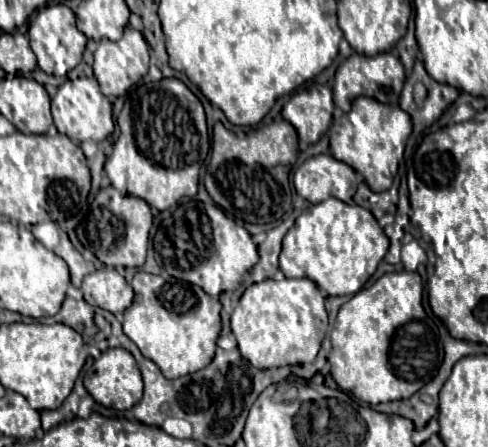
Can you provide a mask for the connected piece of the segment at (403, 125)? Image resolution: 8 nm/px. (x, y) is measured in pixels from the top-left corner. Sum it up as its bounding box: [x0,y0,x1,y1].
[330,97,412,191]

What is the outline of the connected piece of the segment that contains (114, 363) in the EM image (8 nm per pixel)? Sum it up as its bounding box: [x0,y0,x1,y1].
[84,347,142,409]

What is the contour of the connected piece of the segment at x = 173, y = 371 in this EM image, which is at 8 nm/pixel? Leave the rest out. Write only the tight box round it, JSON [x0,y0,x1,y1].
[124,271,222,379]

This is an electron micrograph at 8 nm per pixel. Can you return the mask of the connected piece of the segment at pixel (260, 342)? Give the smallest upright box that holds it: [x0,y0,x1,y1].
[232,279,328,369]

